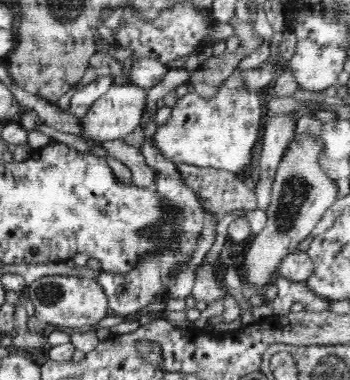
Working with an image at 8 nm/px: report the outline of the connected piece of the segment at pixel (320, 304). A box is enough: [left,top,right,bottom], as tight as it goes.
[272,273,330,315]

